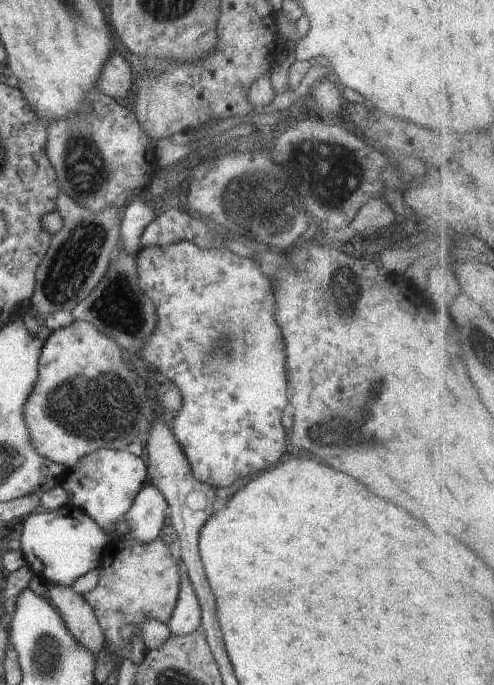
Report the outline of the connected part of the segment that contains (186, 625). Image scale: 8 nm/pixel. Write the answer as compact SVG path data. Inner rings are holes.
M182 570L182 586L179 586L178 602L167 625L171 634L176 636L188 636L201 629L199 600L184 570Z

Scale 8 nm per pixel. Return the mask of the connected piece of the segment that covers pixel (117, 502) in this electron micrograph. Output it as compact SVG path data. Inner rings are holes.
M102 449L88 454L84 458L80 458L74 466L68 468L68 472L65 474L64 484L61 484L61 487L71 495L71 503L76 508L82 510L86 516L92 518L106 536L115 537L117 533L114 530L114 526L130 510L134 498L136 498L136 495L142 490L142 486L148 480L147 467L140 457L130 453L128 450Z

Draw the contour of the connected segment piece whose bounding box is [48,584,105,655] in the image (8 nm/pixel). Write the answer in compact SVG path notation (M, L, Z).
M48 585L48 594L50 594L52 604L58 608L70 634L82 648L97 655L102 649L105 638L88 602L71 587Z

